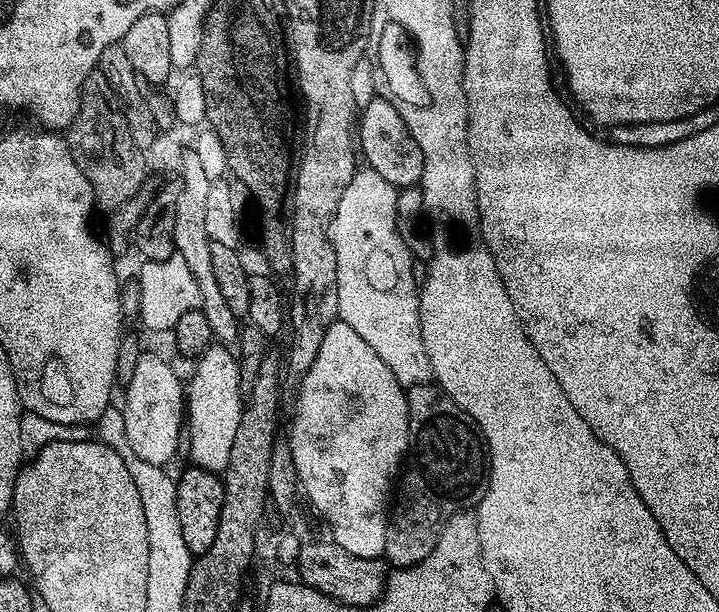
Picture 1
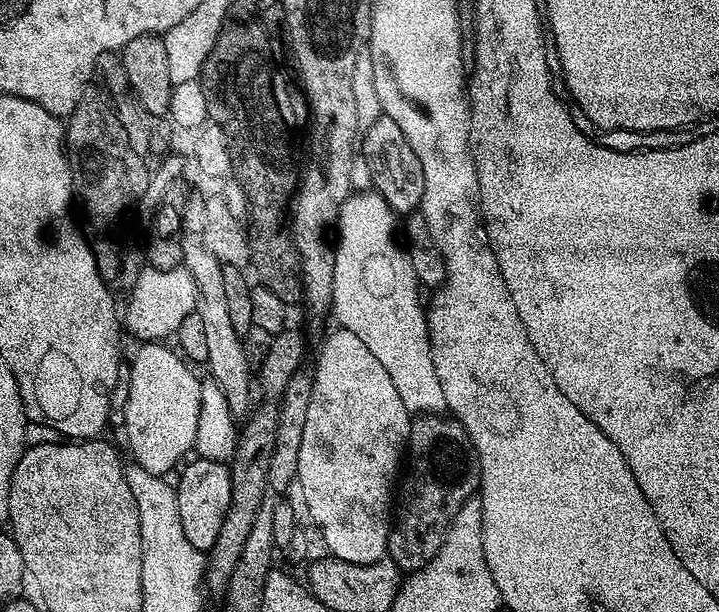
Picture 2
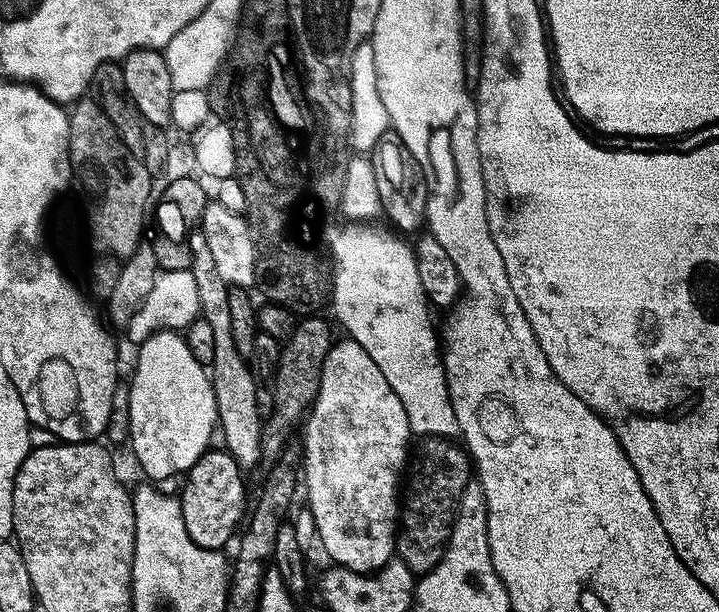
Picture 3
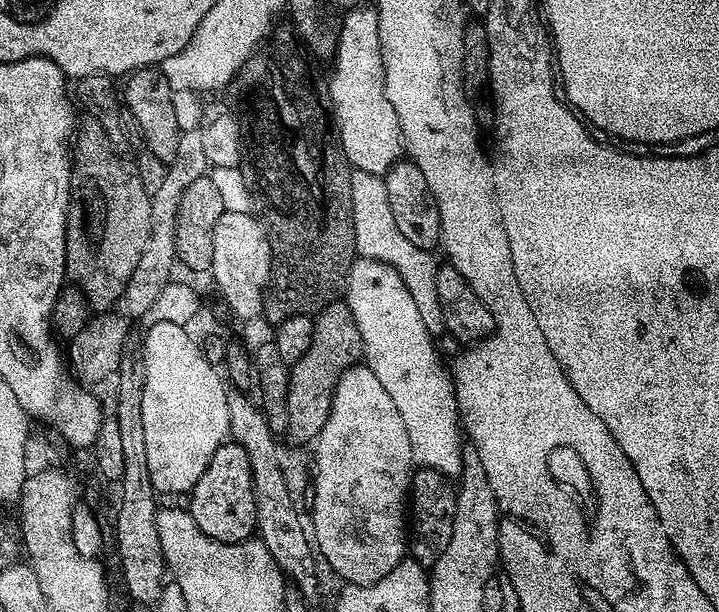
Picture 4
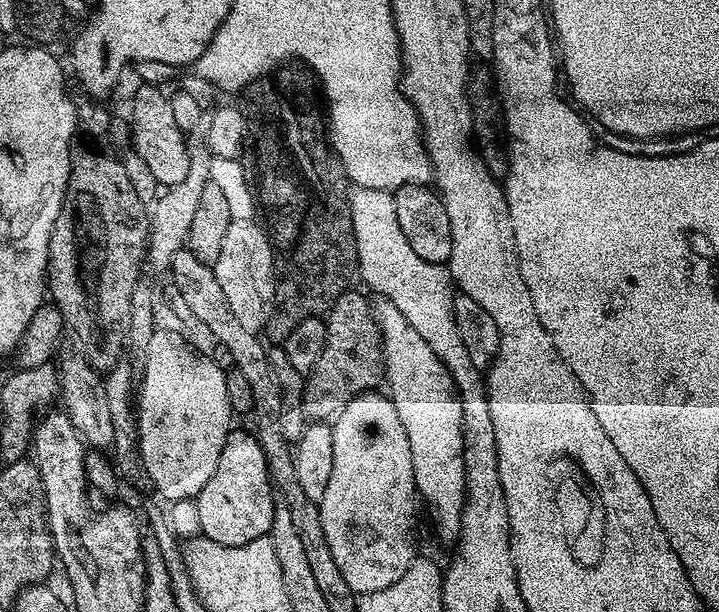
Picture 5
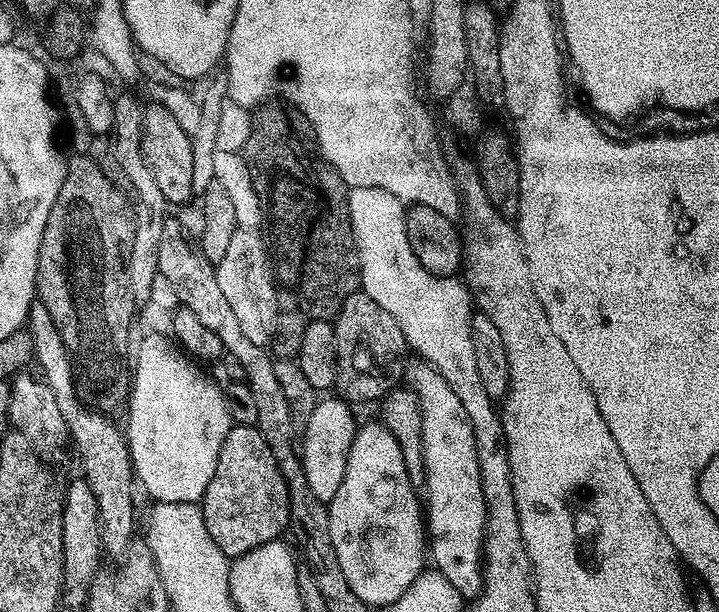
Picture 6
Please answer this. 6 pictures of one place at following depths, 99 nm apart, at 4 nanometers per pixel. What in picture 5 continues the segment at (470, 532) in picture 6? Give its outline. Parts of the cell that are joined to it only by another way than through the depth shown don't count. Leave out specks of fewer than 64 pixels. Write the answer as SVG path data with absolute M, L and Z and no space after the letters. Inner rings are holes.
M387 298L375 301L374 311L380 324L380 337L384 339L384 380L386 395L394 402L394 410L398 410L398 418L402 418L402 427L406 429L406 438L410 442L410 462L414 462L414 482L419 499L428 503L432 516L436 519L436 528L440 536L448 542L460 537L460 519L466 499L466 466L464 465L464 443L462 442L462 406L452 404L452 400L460 400L456 391L456 383L452 380L450 370L430 350L430 346L418 335L418 330L402 318L402 310L394 306Z

